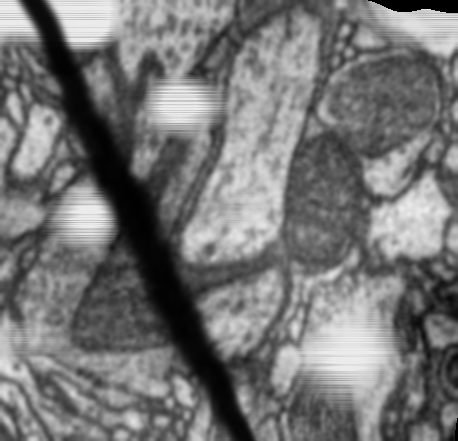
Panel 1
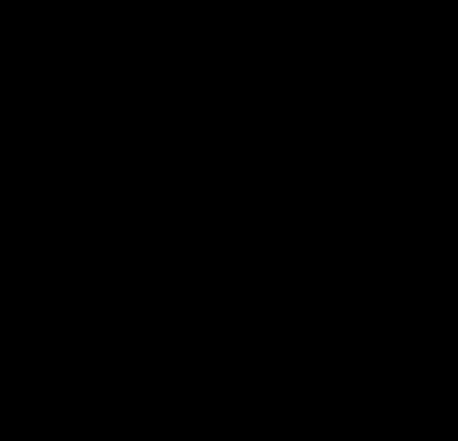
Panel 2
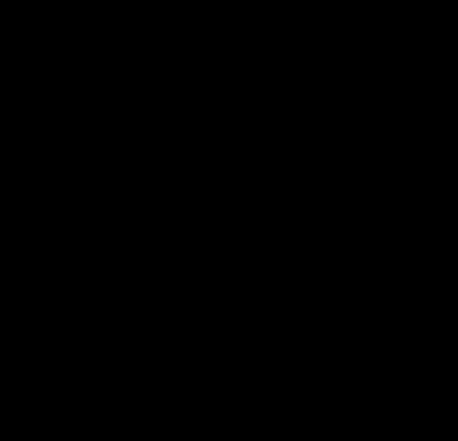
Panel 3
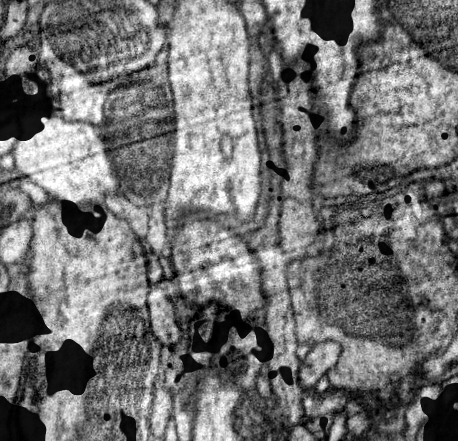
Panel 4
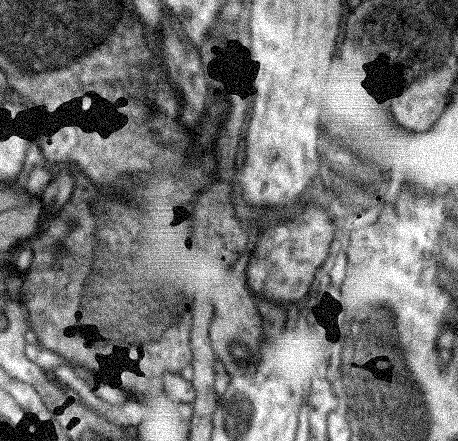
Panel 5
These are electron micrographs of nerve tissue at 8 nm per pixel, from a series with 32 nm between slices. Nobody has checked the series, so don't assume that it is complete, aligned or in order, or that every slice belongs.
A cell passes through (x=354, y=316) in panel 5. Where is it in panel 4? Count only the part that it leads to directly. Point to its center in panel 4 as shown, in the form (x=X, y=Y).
(x=83, y=419)

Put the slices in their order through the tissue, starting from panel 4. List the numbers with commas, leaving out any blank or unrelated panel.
4, 1, 5

